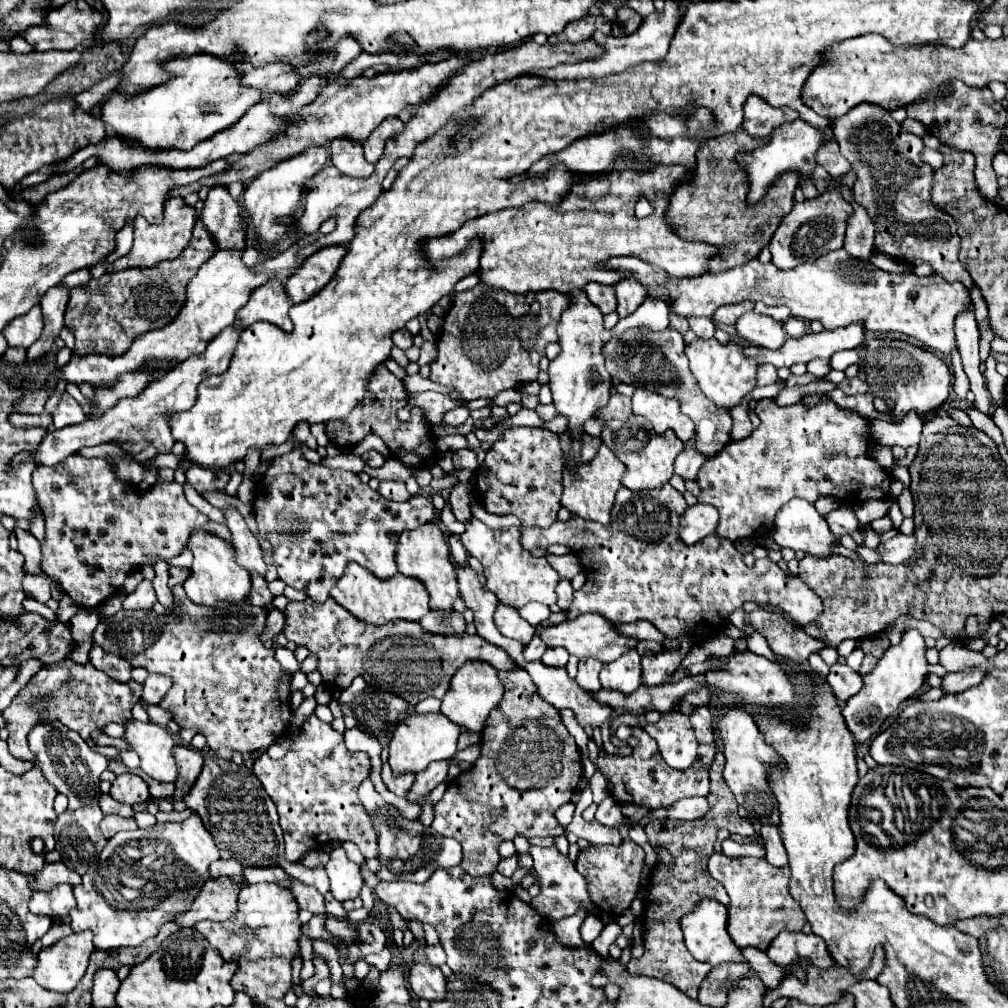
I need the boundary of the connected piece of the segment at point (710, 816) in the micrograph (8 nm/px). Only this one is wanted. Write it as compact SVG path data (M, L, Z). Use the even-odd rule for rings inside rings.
M719 752L712 761L709 770L710 794L708 794L708 802L710 802L710 810L704 818L692 820L692 822L670 822L670 820L658 822L656 820L656 822L646 824L646 828L644 828L650 844L664 846L666 850L670 850L676 862L670 868L658 864L652 872L650 886L648 886L648 900L654 906L644 908L644 922L642 922L646 950L640 958L628 962L628 970L634 976L648 976L648 978L658 978L662 982L670 982L672 986L682 990L690 1000L698 998L698 988L700 988L702 980L706 978L706 974L710 972L710 966L694 960L688 954L688 950L682 942L682 930L680 930L678 922L682 916L694 912L698 902L702 902L704 898L712 898L712 900L718 900L722 904L728 904L728 894L726 894L724 886L718 880L714 880L706 868L706 862L714 852L712 846L716 842L718 830L728 828L730 832L740 832L742 836L754 834L752 824L742 820L738 814L736 798L722 777L724 765L724 754Z

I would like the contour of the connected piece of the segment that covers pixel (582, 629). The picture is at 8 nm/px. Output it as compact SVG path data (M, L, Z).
M582 614L576 620L566 620L560 624L550 624L550 626L542 626L540 628L540 638L548 648L556 648L562 646L568 650L568 654L576 656L576 658L598 658L602 662L612 662L616 658L620 658L624 652L628 652L630 648L636 646L636 640L620 636L612 630L612 624L600 616L600 614Z

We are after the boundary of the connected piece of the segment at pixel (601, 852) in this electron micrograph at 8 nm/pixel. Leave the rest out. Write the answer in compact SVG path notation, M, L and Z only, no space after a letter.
M626 838L622 846L588 846L580 850L576 870L586 878L592 902L608 916L620 916L640 890L640 872L644 866L644 850Z

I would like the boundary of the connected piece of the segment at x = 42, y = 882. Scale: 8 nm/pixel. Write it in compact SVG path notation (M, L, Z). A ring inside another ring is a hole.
M62 862L56 864L44 864L44 868L34 876L34 888L36 890L52 890L58 884L70 884L70 886L78 886L82 882L80 874L68 870Z

